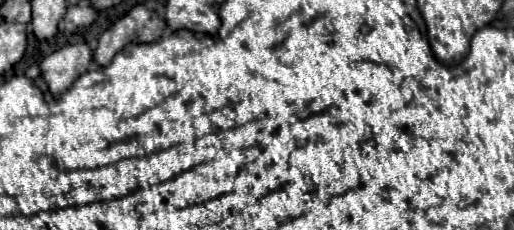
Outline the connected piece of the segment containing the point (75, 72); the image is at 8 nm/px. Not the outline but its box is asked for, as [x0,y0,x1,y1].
[41,43,93,95]

